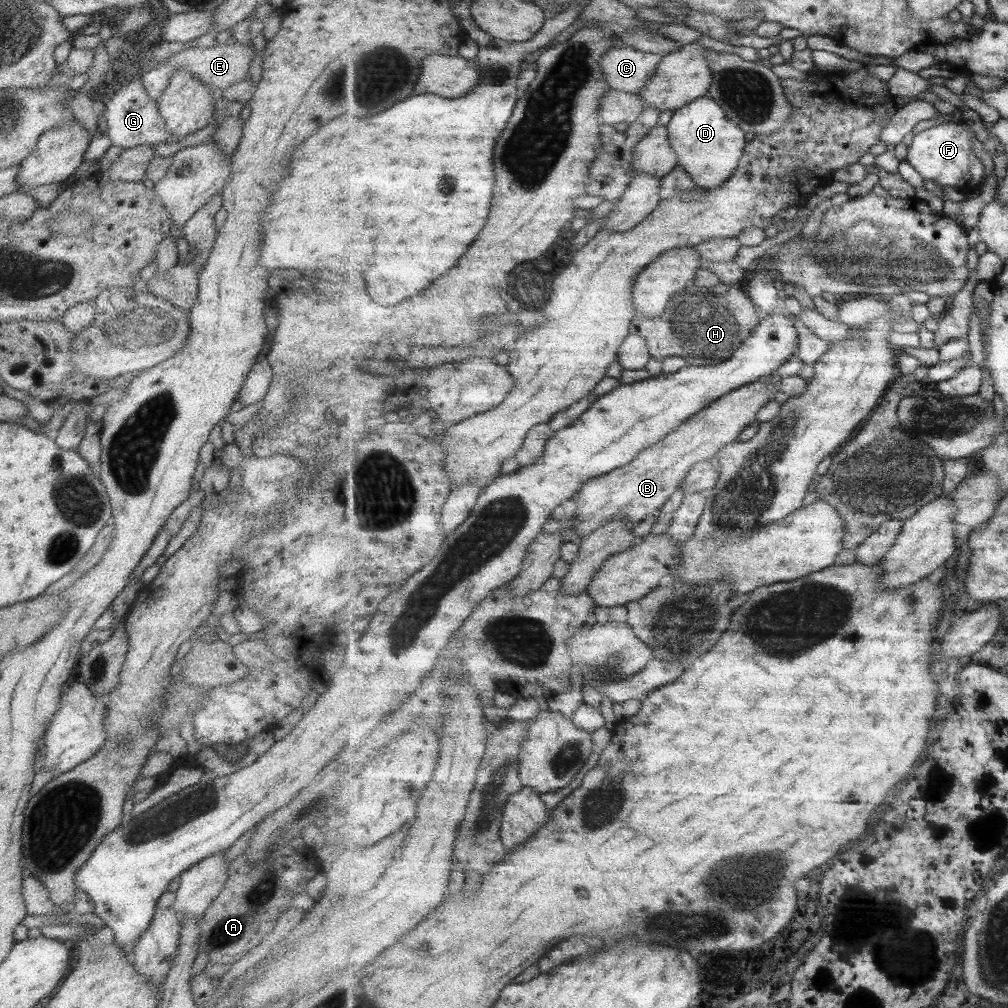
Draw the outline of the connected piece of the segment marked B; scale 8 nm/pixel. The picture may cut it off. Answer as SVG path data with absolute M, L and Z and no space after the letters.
M770 375L752 385L734 390L691 418L662 442L644 450L628 466L588 482L574 498L578 501L578 509L574 515L577 518L577 536L584 538L616 520L636 526L646 516L656 514L660 508L664 508L666 502L683 488L690 471L698 463L714 460L723 448L738 442L742 434L758 421L760 410L778 398L779 388L773 384L775 383Z

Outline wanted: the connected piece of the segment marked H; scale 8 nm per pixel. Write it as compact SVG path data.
M724 282L709 287L690 284L675 294L662 316L650 318L639 314L634 319L631 334L647 338L652 358L659 362L682 356L692 365L716 366L734 357L761 325L764 316L748 294L747 287L730 286Z

